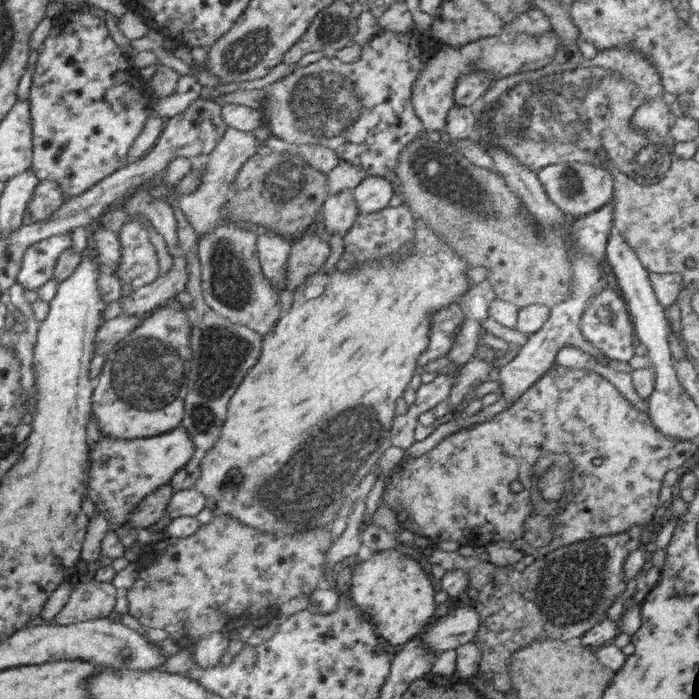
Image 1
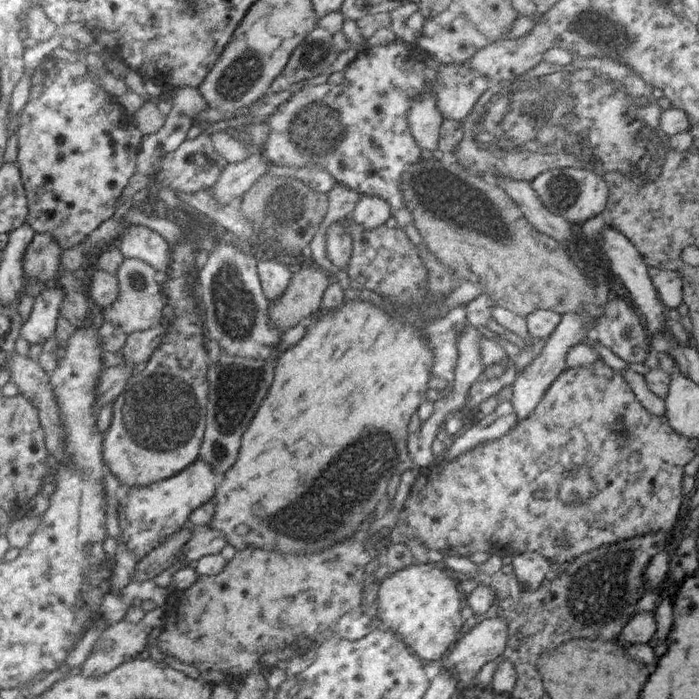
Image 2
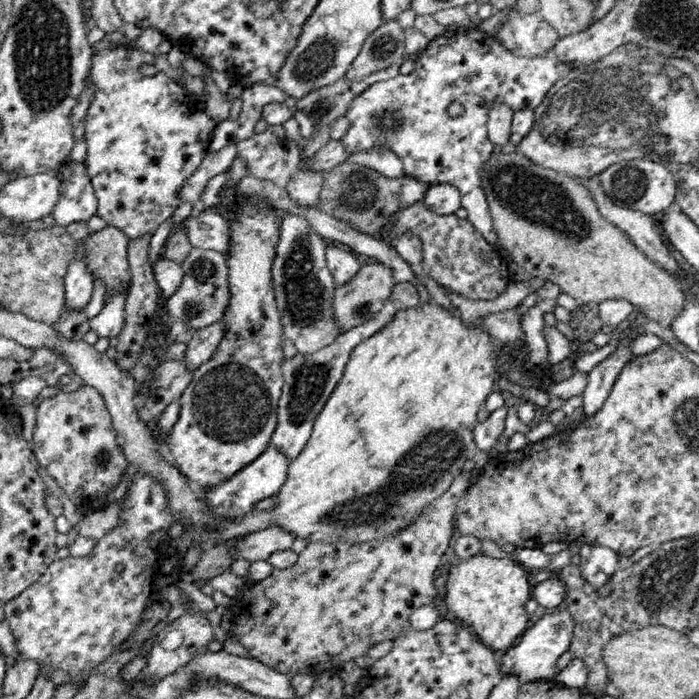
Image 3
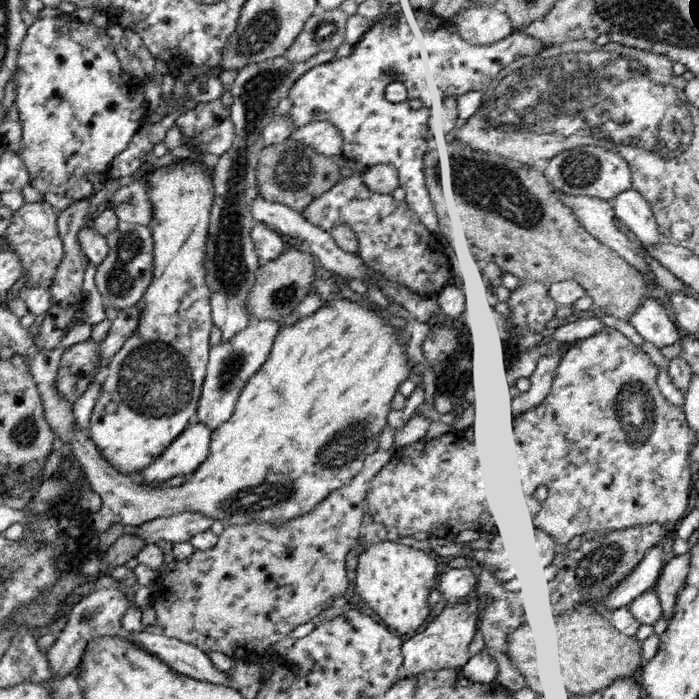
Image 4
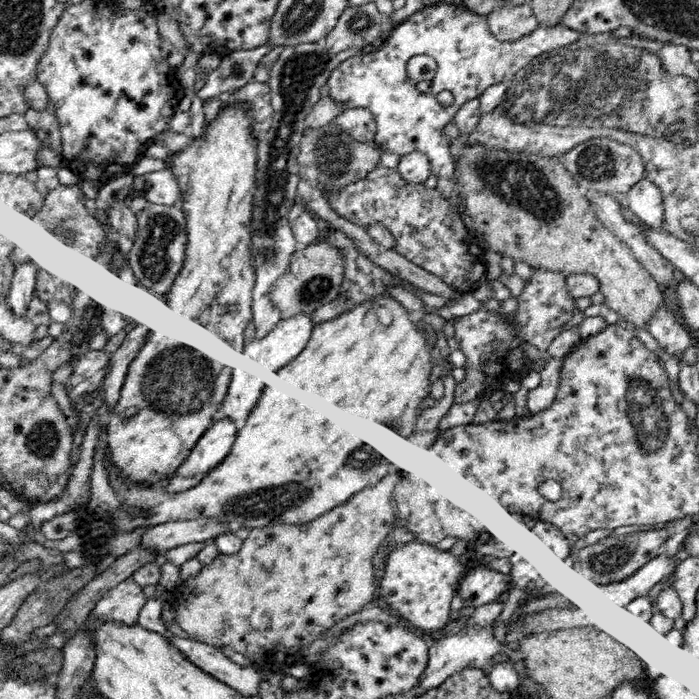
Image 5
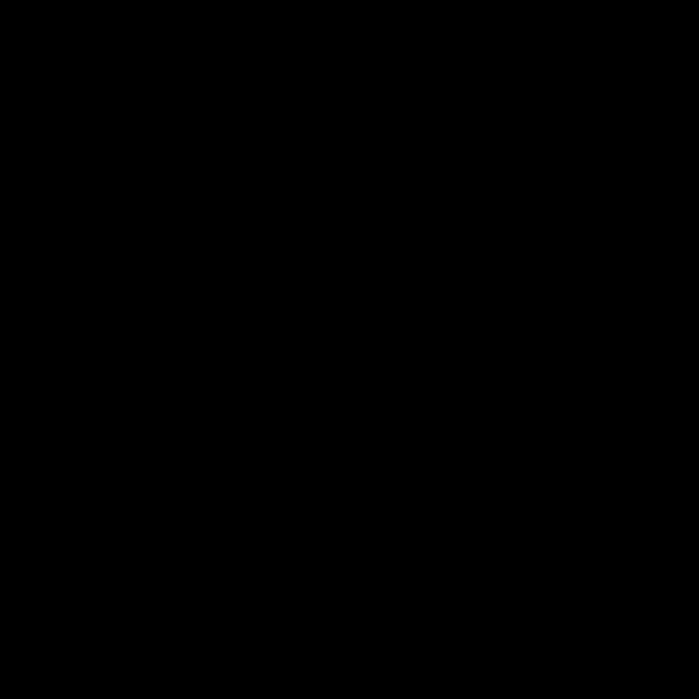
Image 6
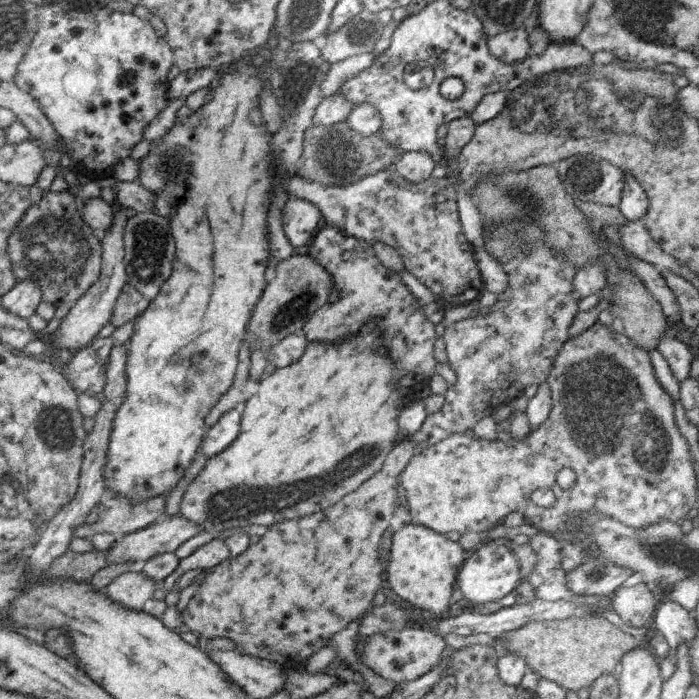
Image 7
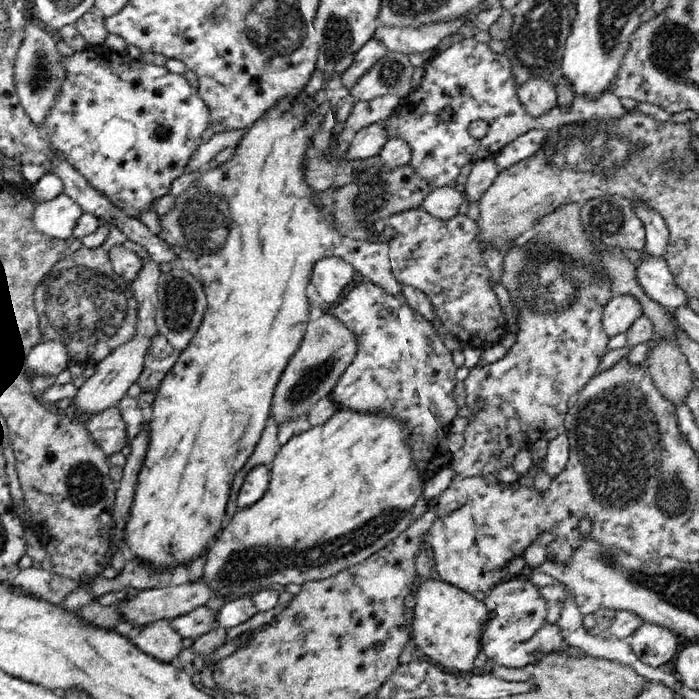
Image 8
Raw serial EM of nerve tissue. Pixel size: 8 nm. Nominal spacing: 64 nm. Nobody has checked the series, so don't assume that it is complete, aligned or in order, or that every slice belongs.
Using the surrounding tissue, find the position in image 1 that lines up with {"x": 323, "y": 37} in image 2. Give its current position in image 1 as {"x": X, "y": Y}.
{"x": 341, "y": 13}

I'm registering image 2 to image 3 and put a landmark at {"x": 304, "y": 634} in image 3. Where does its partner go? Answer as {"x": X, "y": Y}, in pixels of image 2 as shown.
{"x": 233, "y": 643}

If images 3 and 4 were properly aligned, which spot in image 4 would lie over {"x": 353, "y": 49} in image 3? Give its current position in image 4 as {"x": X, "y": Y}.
{"x": 292, "y": 29}

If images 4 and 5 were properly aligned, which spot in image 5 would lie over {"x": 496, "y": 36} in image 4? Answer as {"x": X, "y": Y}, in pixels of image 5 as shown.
{"x": 521, "y": 28}

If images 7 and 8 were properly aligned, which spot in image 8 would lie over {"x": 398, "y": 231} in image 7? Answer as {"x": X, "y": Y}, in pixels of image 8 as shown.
{"x": 422, "y": 270}

